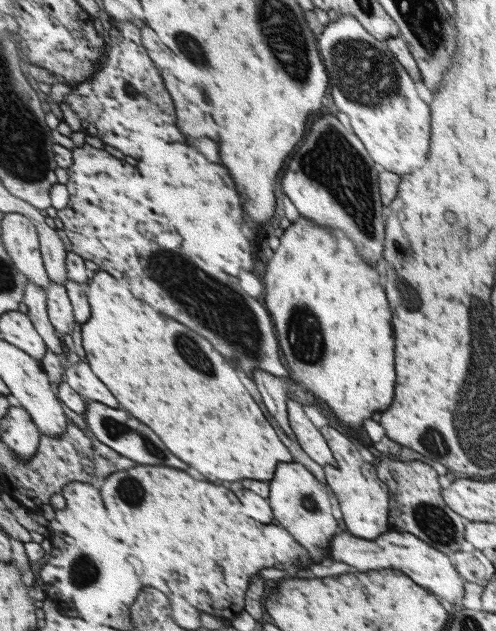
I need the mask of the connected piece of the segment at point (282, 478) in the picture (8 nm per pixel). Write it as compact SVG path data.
M298 463L282 465L277 476L271 482L272 507L278 509L279 518L276 523L290 530L298 539L304 549L312 555L312 561L320 563L328 557L328 545L334 537L338 523L332 515L332 491L327 483L322 483L302 464Z

